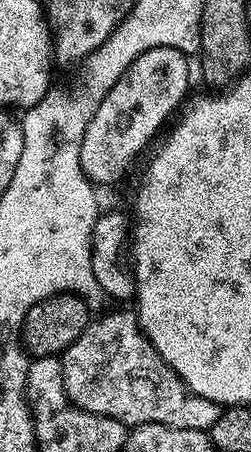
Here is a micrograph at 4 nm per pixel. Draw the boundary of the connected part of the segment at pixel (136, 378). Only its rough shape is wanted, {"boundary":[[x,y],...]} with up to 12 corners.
{"boundary":[[135,313],[93,317],[62,354],[86,412],[211,431]]}

